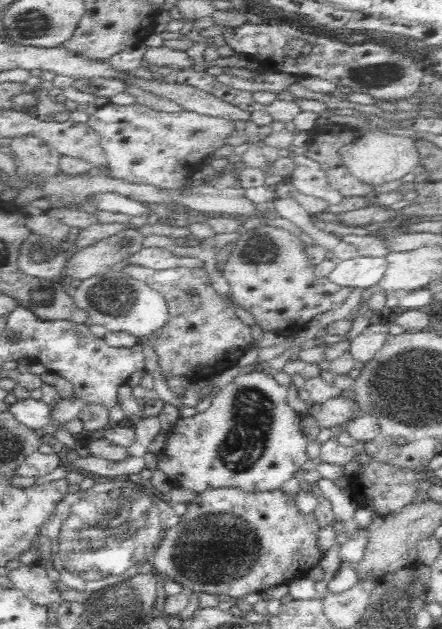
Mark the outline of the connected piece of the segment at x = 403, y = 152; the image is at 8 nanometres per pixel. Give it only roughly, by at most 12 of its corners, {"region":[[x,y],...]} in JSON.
{"region":[[381,130],[341,151],[347,172],[379,186],[422,163],[414,140]]}

